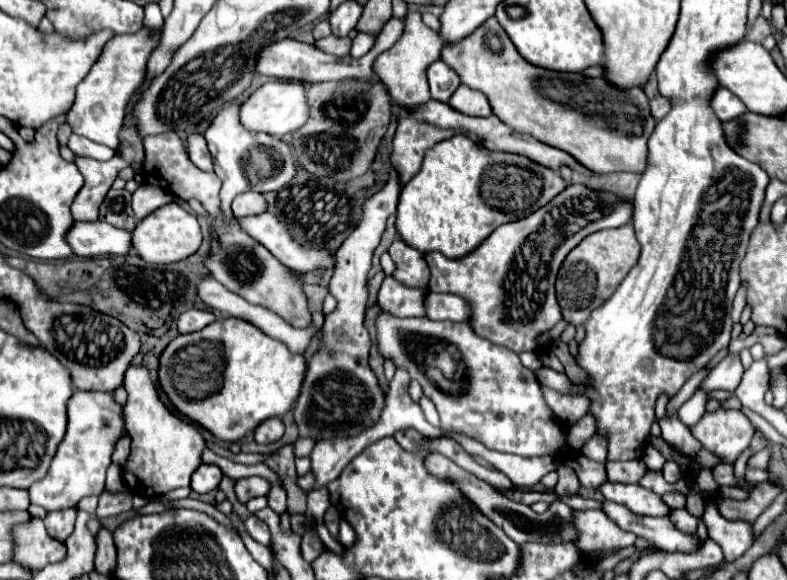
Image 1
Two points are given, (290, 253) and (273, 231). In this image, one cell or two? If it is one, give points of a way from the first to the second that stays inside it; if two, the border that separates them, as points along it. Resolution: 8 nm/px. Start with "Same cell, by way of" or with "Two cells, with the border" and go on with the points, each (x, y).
Same cell, by way of (282, 240)

